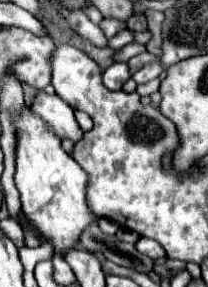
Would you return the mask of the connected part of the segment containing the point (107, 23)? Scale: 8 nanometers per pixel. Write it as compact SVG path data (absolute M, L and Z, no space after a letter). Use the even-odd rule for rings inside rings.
M103 18L99 26L101 26L101 30L105 32L107 38L111 38L111 36L115 36L117 32L121 32L121 30L127 28L125 22L119 22L119 20L113 20L113 18Z

